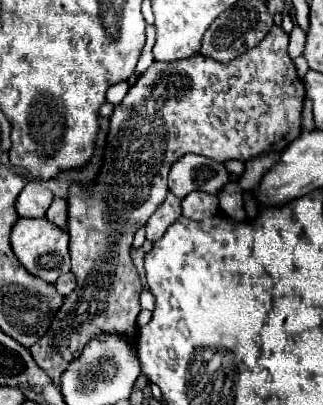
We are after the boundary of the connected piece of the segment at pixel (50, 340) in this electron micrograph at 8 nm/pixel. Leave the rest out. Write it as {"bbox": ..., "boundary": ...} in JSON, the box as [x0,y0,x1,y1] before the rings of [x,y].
{"bbox":[29,26,305,388],"boundary":[[[273,26],[261,44],[227,64],[205,58],[201,54],[175,62],[153,62],[147,72],[141,74],[131,86],[125,100],[115,106],[97,186],[91,192],[77,186],[69,190],[67,232],[71,236],[71,272],[77,278],[77,288],[65,296],[47,334],[29,348],[33,360],[37,360],[37,364],[47,372],[57,388],[61,384],[61,374],[77,356],[81,356],[83,348],[93,336],[119,334],[125,336],[127,342],[137,342],[137,314],[141,310],[139,294],[143,288],[131,262],[129,250],[137,228],[147,224],[149,216],[167,196],[167,172],[171,164],[189,152],[209,156],[217,162],[225,162],[229,158],[245,162],[253,156],[271,152],[271,146],[273,150],[283,152],[299,136],[305,86],[303,80],[299,80],[297,68],[287,54],[287,42],[289,36],[279,26]]]}

